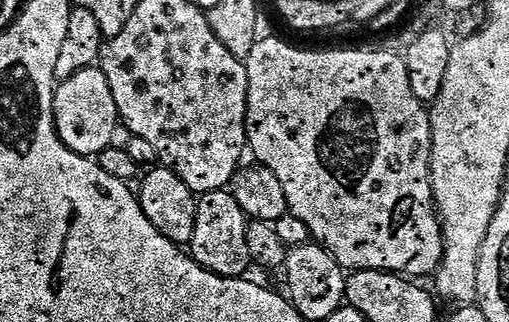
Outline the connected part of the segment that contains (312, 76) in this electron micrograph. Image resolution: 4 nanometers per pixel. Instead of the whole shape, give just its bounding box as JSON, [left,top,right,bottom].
[244,37,442,279]

